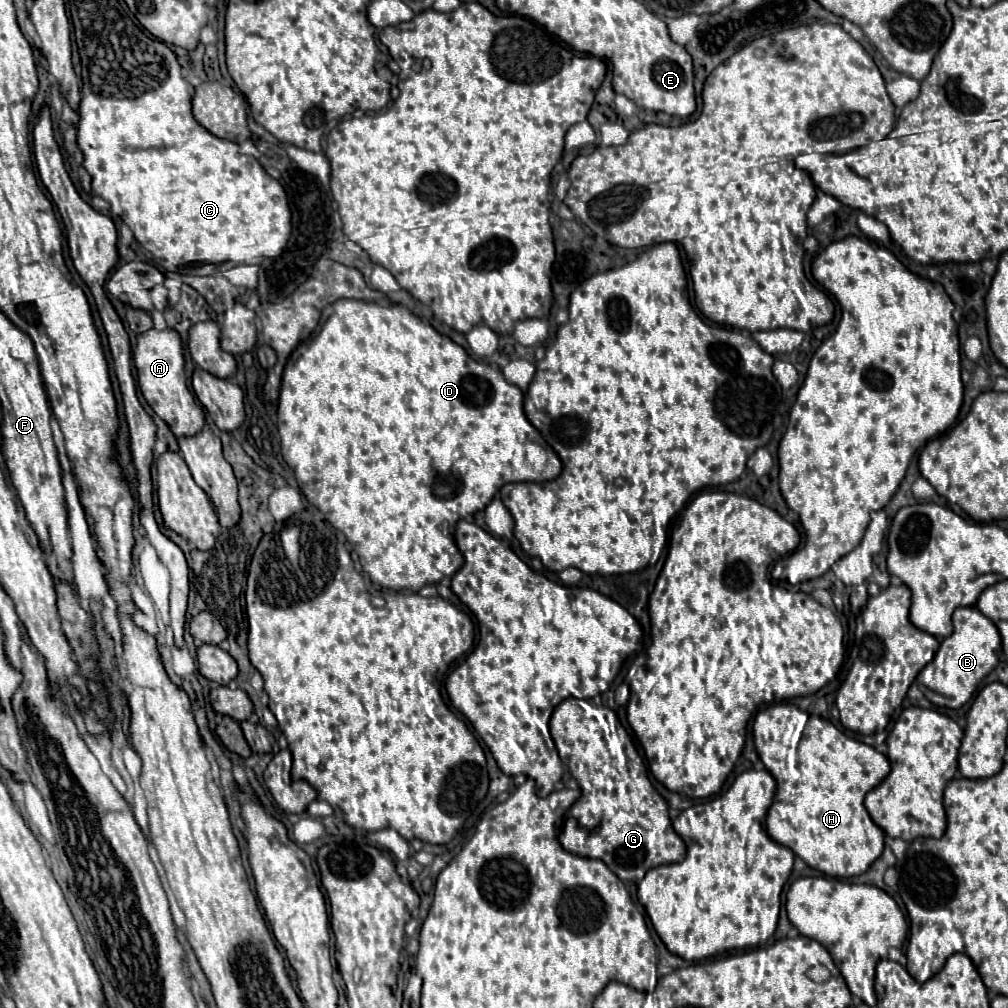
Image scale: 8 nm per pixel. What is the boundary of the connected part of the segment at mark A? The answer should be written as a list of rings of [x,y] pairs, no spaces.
[[[147,330],[137,340],[137,348],[133,354],[135,368],[137,368],[137,382],[153,412],[165,420],[175,434],[175,438],[195,436],[205,428],[205,414],[203,408],[195,402],[193,394],[187,388],[185,380],[185,360],[183,360],[183,346],[181,338],[175,330]]]

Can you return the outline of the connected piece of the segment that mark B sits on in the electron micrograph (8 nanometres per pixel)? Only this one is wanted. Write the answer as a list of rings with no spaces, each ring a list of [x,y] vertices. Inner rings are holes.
[[[977,606],[957,608],[953,612],[953,628],[953,634],[941,642],[933,662],[919,672],[917,682],[941,696],[957,700],[957,704],[965,704],[981,680],[997,666],[1001,656],[1001,636],[997,626],[985,614],[981,614]]]

